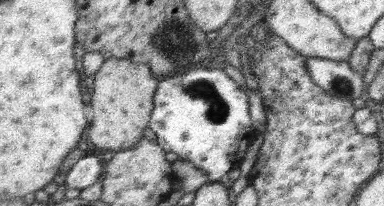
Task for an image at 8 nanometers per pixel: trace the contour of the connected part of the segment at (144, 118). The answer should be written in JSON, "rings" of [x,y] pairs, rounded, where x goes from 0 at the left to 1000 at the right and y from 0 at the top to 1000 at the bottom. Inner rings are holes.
{"rings":[[[289,277],[250,369],[250,437],[240,495],[240,563],[250,583],[234,612],[234,680],[255,723],[331,733],[370,670],[375,621],[385,612],[391,544],[401,539],[401,466],[411,388],[396,369],[396,345],[380,311],[344,311],[339,282]]]}

